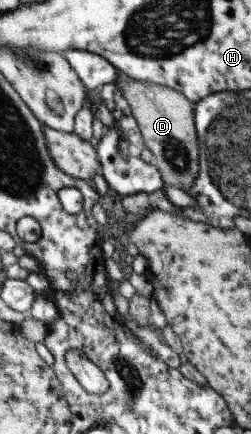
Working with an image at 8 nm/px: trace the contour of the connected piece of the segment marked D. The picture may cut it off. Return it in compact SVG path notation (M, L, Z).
M117 73L115 85L120 88L131 114L138 126L143 144L153 155L152 164L157 167L164 185L188 190L198 175L198 142L193 125L193 104L180 92L152 82L134 81Z

